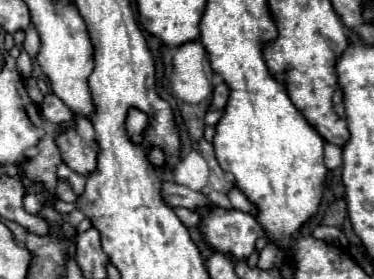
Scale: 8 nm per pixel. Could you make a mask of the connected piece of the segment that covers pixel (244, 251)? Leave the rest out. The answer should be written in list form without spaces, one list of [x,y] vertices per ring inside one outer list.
[[[223,208],[197,212],[203,216],[201,230],[209,246],[217,252],[233,252],[233,260],[247,258],[255,250],[257,238],[263,234],[263,226],[251,214]]]

